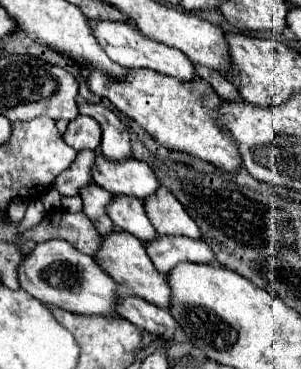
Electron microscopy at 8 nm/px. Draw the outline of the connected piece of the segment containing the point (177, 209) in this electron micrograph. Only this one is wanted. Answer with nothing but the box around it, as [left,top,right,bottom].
[144,185,200,239]

